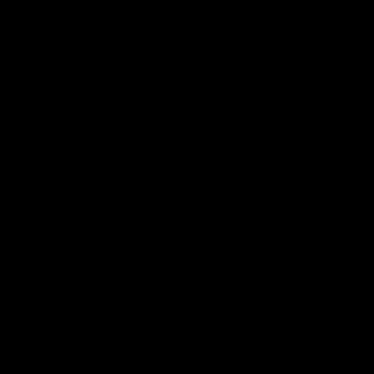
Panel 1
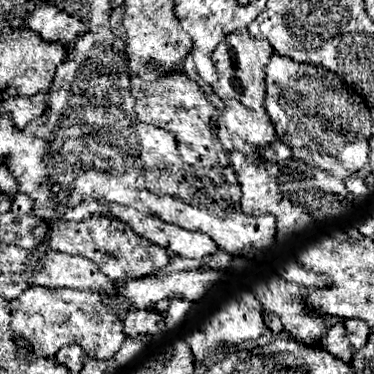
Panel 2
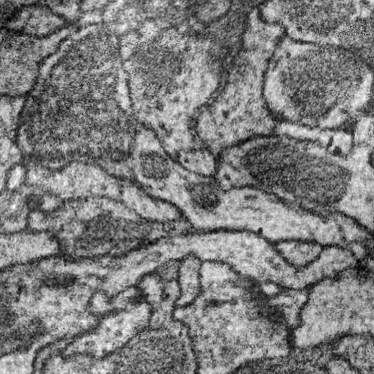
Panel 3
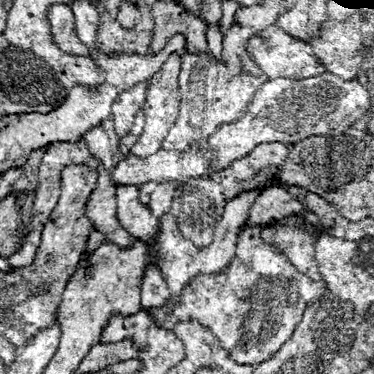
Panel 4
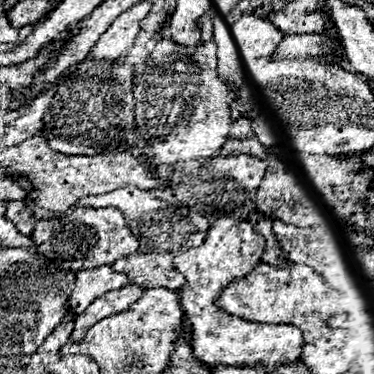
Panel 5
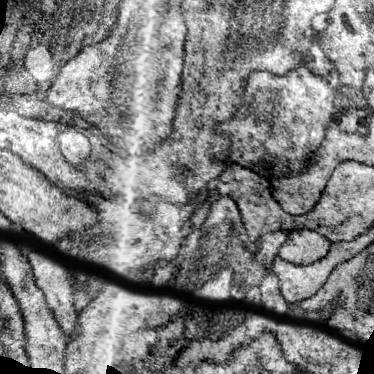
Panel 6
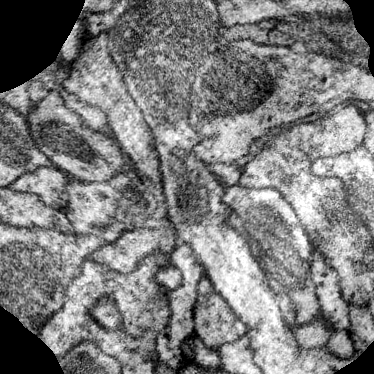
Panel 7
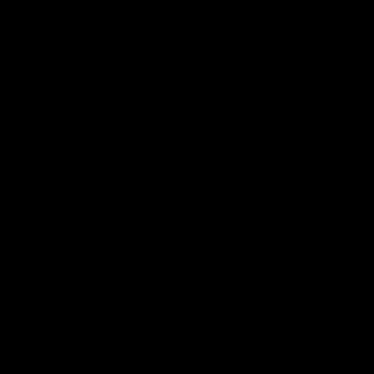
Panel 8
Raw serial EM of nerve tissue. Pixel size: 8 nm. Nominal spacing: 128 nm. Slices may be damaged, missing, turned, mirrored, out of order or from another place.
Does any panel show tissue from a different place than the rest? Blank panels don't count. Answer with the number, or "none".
none

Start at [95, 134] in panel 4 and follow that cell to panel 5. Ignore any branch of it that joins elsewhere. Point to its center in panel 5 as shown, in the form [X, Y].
[231, 250]

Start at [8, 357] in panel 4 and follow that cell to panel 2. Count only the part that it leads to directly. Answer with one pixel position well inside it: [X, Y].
[335, 343]

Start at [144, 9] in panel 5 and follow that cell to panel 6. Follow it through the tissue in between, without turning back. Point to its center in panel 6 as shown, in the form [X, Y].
[50, 270]

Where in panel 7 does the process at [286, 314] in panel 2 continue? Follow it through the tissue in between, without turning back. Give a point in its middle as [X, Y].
[204, 357]

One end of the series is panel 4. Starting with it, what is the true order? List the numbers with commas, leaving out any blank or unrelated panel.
4, 2, 3, 7, 5, 6

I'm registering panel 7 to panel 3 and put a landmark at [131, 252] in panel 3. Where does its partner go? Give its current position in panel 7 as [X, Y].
[95, 184]

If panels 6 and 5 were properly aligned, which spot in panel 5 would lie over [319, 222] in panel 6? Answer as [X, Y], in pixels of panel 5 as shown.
[215, 325]

